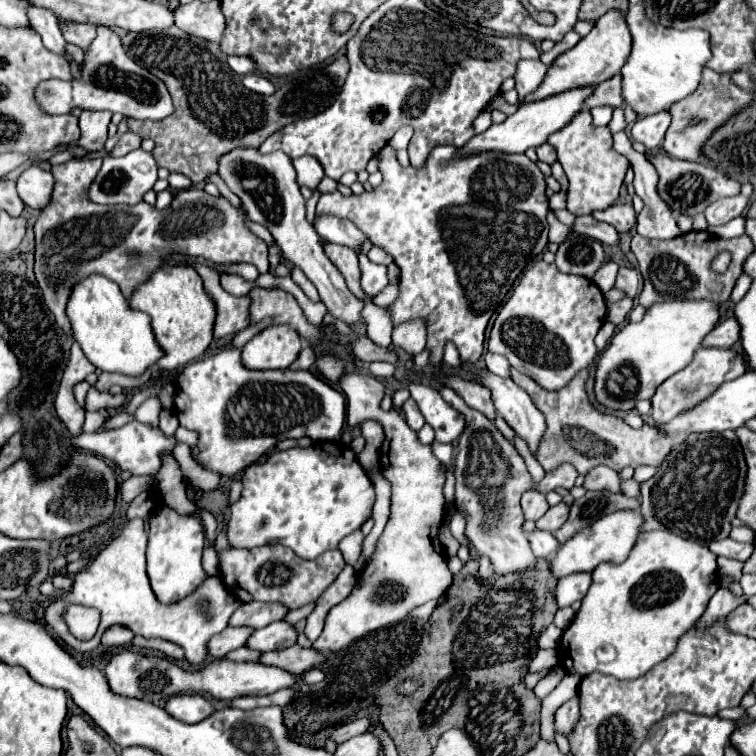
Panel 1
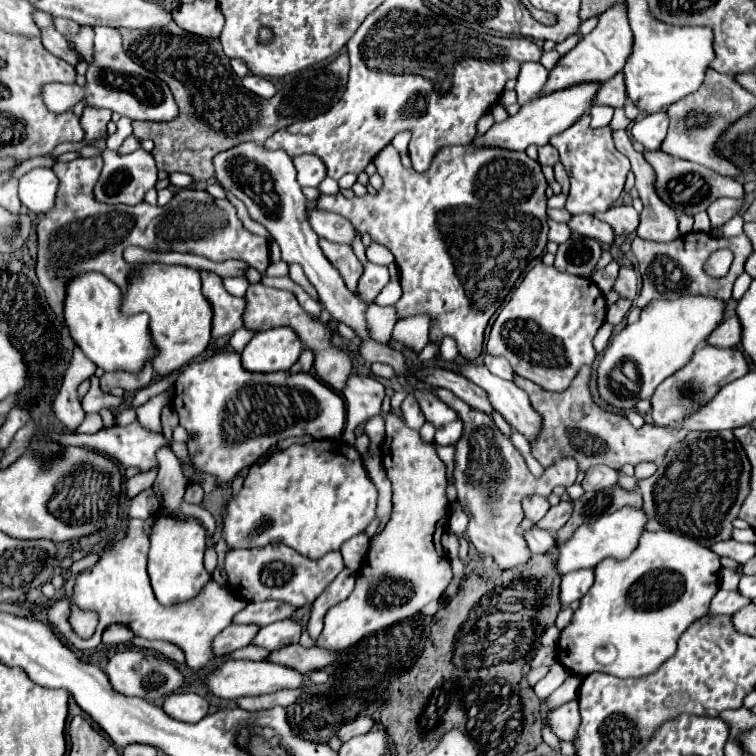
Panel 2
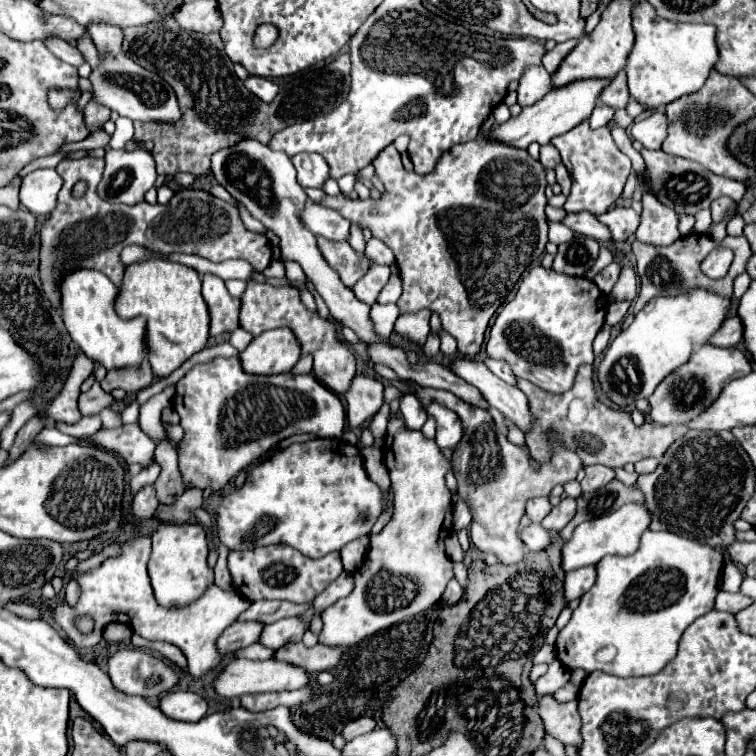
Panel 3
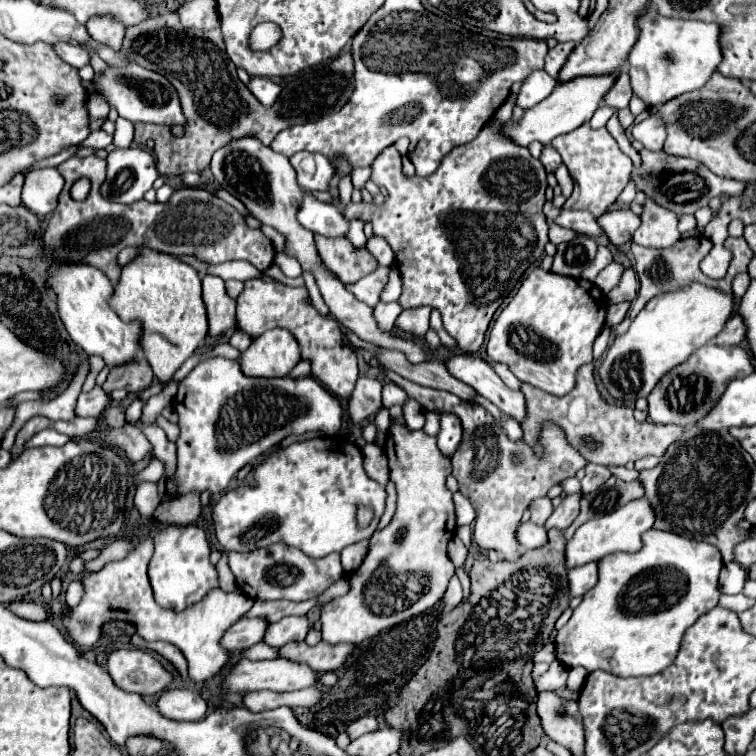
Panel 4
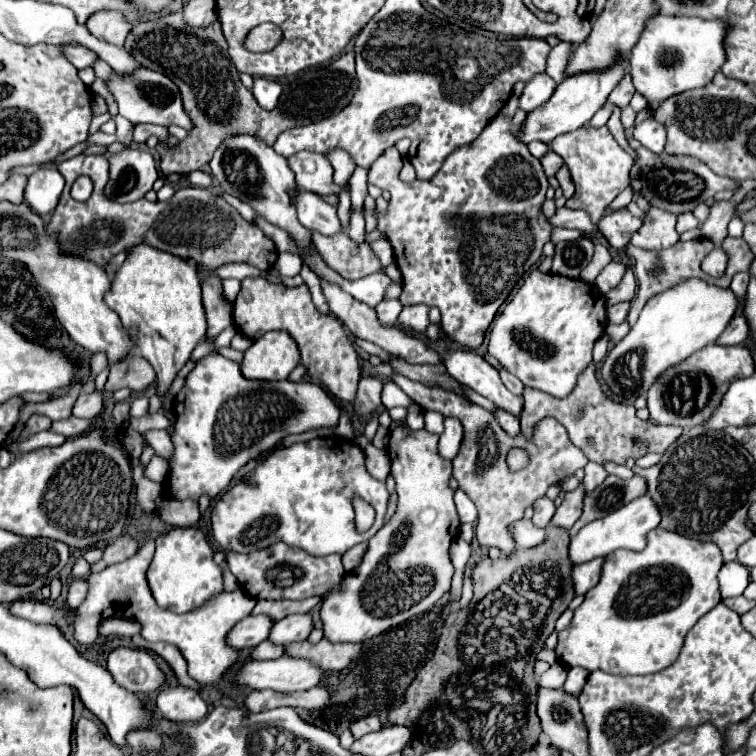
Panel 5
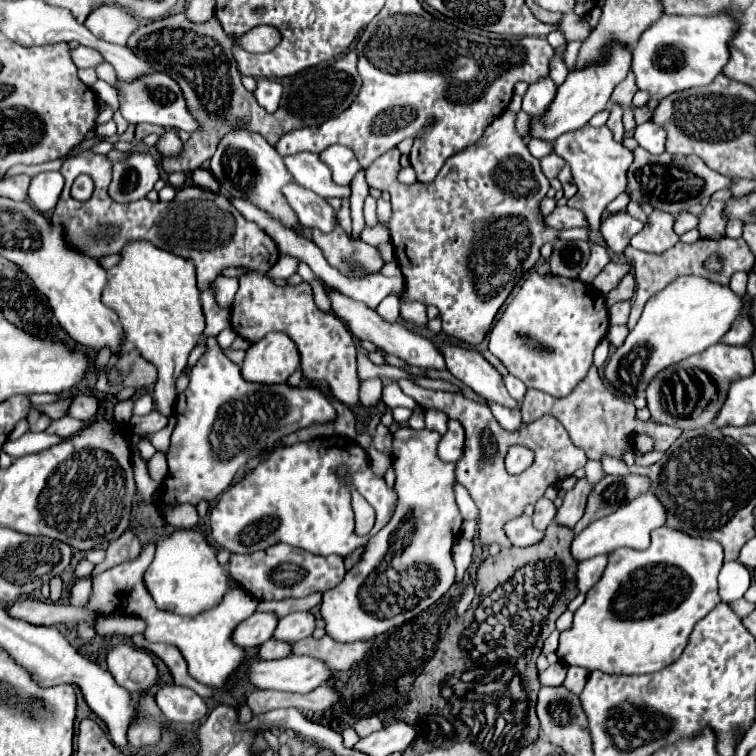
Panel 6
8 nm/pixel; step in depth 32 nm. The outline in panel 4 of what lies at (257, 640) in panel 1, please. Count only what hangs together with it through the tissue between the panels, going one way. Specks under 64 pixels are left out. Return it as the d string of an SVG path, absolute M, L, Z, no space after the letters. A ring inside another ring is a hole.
M288 616L268 626L264 642L276 648L282 648L288 642L302 642L312 628L308 616Z

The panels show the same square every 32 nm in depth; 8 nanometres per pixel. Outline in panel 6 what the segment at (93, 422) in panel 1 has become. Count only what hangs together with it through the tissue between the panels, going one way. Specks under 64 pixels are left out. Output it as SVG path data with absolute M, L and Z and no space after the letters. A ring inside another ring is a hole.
M64 416L64 418L60 418L60 420L54 420L54 422L46 428L46 432L56 434L56 436L60 436L60 438L68 438L68 436L72 436L74 432L80 432L82 428L84 428L84 422L82 422L82 420Z

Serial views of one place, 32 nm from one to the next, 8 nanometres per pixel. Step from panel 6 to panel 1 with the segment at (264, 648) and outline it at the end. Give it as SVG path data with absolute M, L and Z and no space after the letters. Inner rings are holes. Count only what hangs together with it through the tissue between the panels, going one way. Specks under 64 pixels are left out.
M238 648L234 652L230 652L226 658L228 660L234 660L234 662L256 662L260 660L264 652L252 652L252 648Z

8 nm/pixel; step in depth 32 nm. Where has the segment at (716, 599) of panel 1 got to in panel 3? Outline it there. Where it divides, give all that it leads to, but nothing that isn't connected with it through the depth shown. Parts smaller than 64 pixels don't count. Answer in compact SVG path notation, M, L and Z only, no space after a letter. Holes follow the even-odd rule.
M720 592L718 594L718 600L716 600L716 606L714 608L720 608L720 610L726 610L726 612L740 612L744 608L748 608L750 604L754 604L752 598L744 596L744 594L730 594L730 592Z

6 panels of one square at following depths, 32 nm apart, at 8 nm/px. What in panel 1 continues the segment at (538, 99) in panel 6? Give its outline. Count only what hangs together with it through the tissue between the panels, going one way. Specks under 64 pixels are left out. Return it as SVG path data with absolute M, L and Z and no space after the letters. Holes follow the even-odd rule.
M520 60L518 62L514 80L516 80L520 104L524 104L524 96L528 96L528 92L536 92L536 88L540 88L540 84L544 82L546 70L548 68L540 60Z

